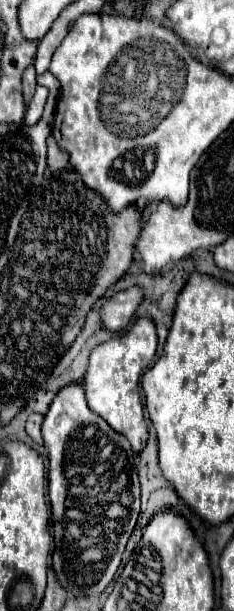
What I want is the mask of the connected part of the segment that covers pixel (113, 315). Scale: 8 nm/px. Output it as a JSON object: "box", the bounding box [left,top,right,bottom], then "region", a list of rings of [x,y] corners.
{"box":[99,288,143,332],"region":[[[129,288],[129,290],[113,294],[101,306],[101,314],[99,314],[101,328],[107,332],[123,330],[129,324],[131,316],[135,314],[141,298],[143,298],[143,292],[139,288]]]}

